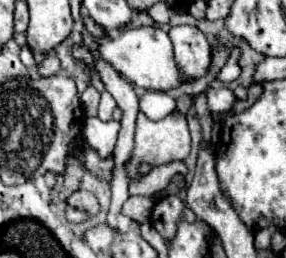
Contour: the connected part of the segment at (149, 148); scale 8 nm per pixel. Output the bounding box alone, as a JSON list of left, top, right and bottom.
[126,113,190,177]

